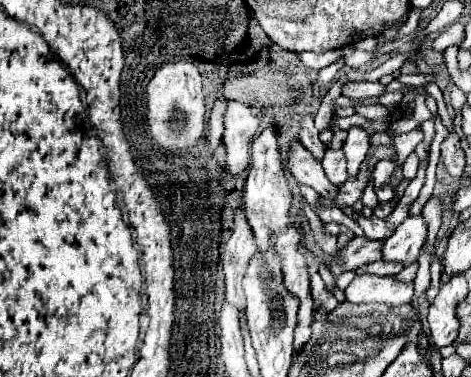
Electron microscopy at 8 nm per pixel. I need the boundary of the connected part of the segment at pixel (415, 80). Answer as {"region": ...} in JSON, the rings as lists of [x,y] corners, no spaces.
{"region":[[[402,74],[396,77],[395,80],[415,87],[422,86],[424,83],[427,82],[435,82],[434,76],[430,74],[426,74],[426,76],[424,74]]]}

